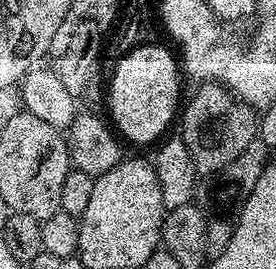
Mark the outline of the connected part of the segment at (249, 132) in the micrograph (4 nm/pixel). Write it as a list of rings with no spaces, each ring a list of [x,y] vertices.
[[[209,80],[198,86],[201,87],[194,92],[193,99],[189,103],[186,101],[180,111],[179,136],[183,144],[187,144],[187,152],[191,152],[191,160],[195,160],[198,175],[212,176],[227,168],[227,164],[231,164],[231,160],[257,138],[259,114],[216,81]]]

